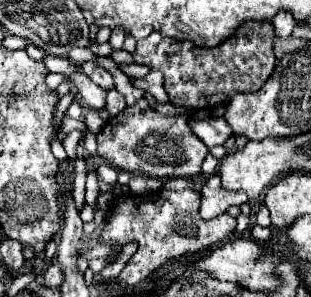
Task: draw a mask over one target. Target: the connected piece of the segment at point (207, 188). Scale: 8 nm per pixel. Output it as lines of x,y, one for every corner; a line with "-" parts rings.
211,174
209,180
205,182
205,186
201,188
201,206
199,206
199,214
203,220
211,220
223,212
227,212
227,208
231,204
241,206
243,202
247,202
245,194
237,194
237,192
229,192
229,190
221,190
219,178
217,174

